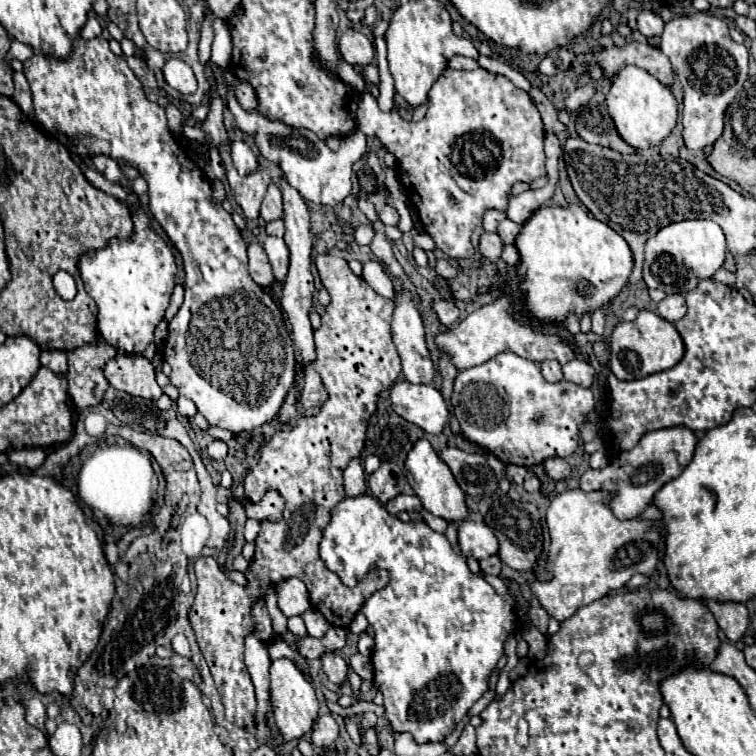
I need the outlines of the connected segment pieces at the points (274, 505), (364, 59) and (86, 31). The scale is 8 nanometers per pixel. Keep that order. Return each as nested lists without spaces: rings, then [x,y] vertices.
[[[269,489],[259,503],[245,505],[247,517],[257,521],[279,521],[283,517],[283,509],[285,509],[285,499],[275,489]]]
[[[347,29],[339,37],[339,53],[351,65],[365,65],[365,63],[373,61],[375,47],[373,47],[373,41],[367,39],[365,33],[361,33],[357,29]]]
[[[91,15],[85,23],[85,27],[81,29],[81,37],[83,39],[93,39],[93,37],[99,37],[102,33],[102,27],[97,21],[97,15]]]

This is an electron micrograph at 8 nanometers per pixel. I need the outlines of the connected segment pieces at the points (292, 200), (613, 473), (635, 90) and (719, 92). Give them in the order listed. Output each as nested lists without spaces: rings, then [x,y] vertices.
[[[281,181],[281,193],[283,193],[283,203],[285,203],[285,243],[289,245],[291,251],[291,265],[289,273],[283,281],[283,297],[281,297],[281,307],[283,313],[287,315],[289,323],[293,325],[291,337],[299,353],[299,363],[301,369],[309,363],[315,361],[315,343],[313,343],[313,327],[309,323],[309,311],[311,311],[311,299],[315,291],[315,281],[311,275],[311,229],[309,229],[309,211],[303,201],[303,197],[287,183]]]
[[[683,425],[649,431],[631,451],[623,451],[623,459],[611,459],[611,463],[599,471],[589,469],[581,477],[581,489],[583,491],[597,491],[597,489],[615,491],[615,499],[611,501],[611,509],[615,511],[615,517],[635,519],[653,501],[655,493],[665,483],[675,479],[689,465],[689,461],[693,459],[697,441],[699,441],[697,433]]]
[[[627,65],[615,75],[607,93],[607,109],[619,135],[623,135],[623,139],[639,151],[659,145],[671,133],[679,115],[679,103],[671,89],[635,65]]]
[[[695,13],[691,17],[683,19],[673,19],[665,23],[665,31],[661,35],[661,45],[659,49],[669,57],[673,69],[677,71],[679,83],[685,91],[683,99],[683,137],[689,149],[703,149],[711,143],[715,143],[721,133],[723,133],[723,119],[725,111],[731,105],[731,101],[737,97],[737,93],[743,89],[747,81],[747,71],[749,71],[749,51],[743,43],[735,43],[729,37],[729,27],[725,19],[715,17],[711,13]]]

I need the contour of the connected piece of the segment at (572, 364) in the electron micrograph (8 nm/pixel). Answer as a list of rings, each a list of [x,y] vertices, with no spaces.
[[[573,359],[563,365],[563,375],[567,381],[579,383],[581,387],[591,387],[591,383],[595,379],[595,369],[591,363],[587,363],[583,359]]]

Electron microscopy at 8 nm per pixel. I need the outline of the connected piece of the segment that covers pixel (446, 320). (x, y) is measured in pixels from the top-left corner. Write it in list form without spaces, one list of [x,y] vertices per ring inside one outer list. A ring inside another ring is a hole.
[[[445,299],[433,301],[433,311],[441,319],[441,323],[447,325],[447,327],[455,325],[459,321],[459,317],[461,317],[461,311],[457,309],[457,305],[453,301],[445,301]]]

